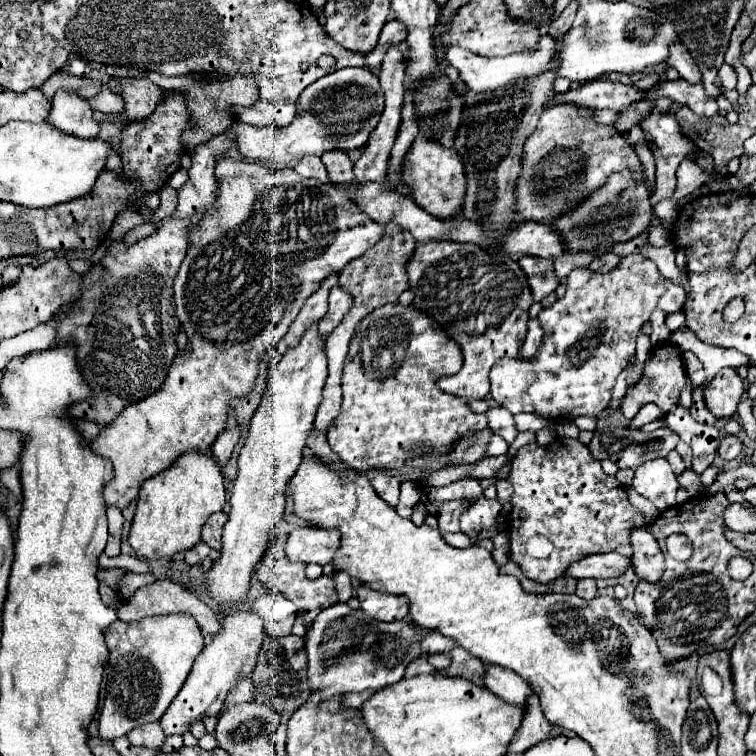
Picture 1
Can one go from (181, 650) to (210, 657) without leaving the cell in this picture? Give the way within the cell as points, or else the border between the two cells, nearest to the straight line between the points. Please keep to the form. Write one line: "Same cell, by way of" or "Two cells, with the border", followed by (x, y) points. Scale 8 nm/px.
Two cells, with the border (159, 722), (164, 713), (167, 713), (169, 706), (180, 692), (182, 685), (186, 682), (194, 661), (202, 652), (202, 649), (204, 649), (207, 639)

